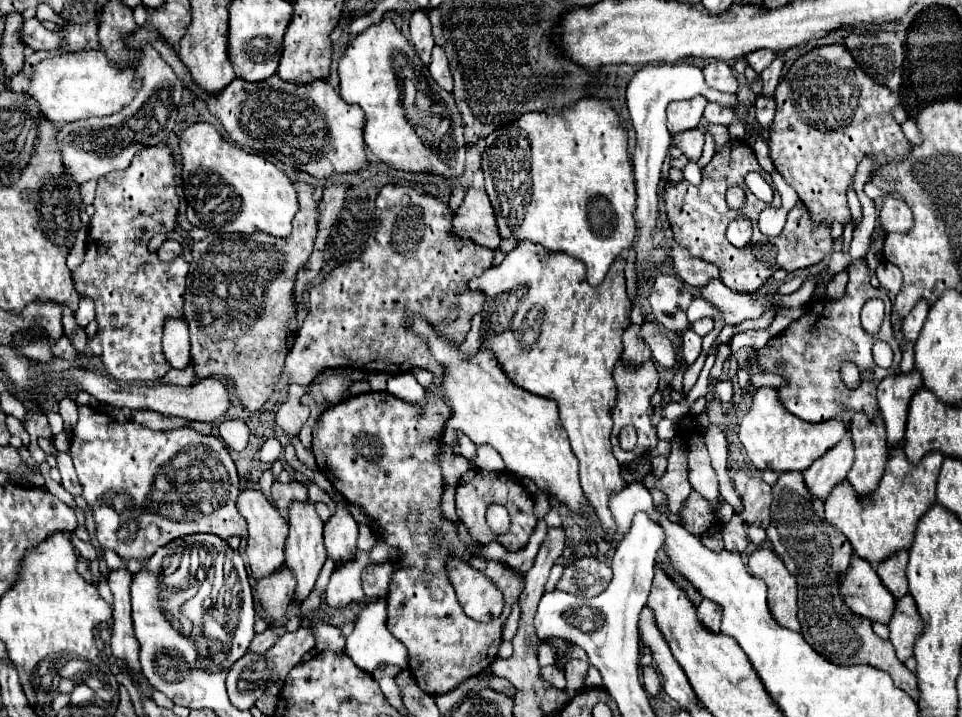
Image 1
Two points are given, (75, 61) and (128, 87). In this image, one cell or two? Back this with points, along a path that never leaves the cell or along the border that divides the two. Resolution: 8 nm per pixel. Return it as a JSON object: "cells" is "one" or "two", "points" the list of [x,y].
{"cells":"one","points":[[100,77]]}

